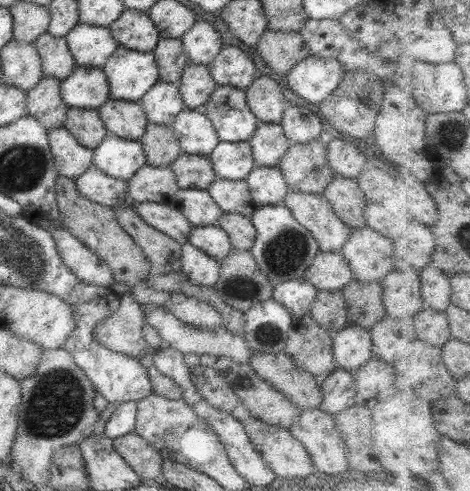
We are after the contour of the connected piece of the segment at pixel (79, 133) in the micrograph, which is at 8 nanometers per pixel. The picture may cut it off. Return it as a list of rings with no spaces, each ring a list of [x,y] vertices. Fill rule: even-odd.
[[[68,107],[63,126],[76,139],[76,142],[80,143],[80,146],[87,149],[95,149],[108,135],[95,109]]]

